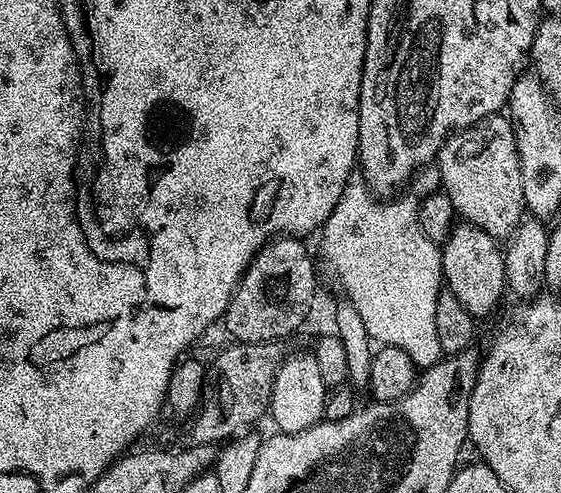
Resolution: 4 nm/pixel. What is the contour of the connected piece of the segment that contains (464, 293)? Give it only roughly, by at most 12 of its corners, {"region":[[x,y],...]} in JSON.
{"region":[[457,222],[442,244],[442,279],[472,316],[506,295],[494,236]]}

